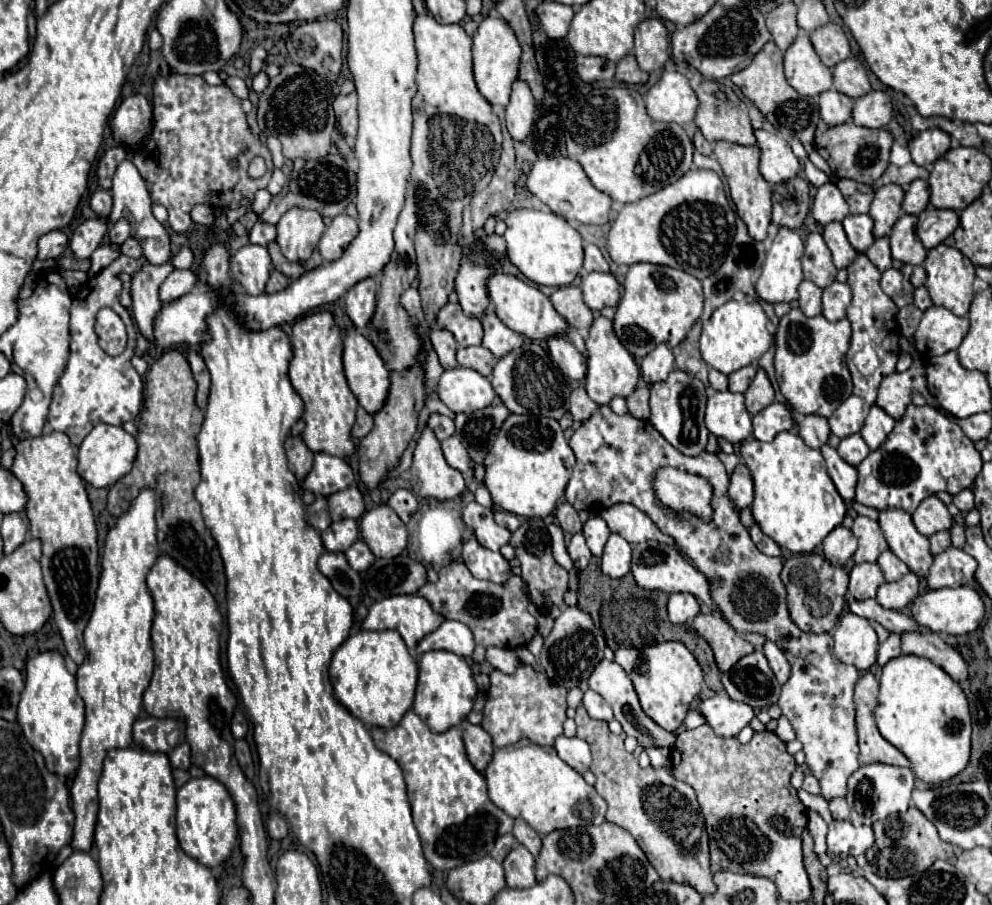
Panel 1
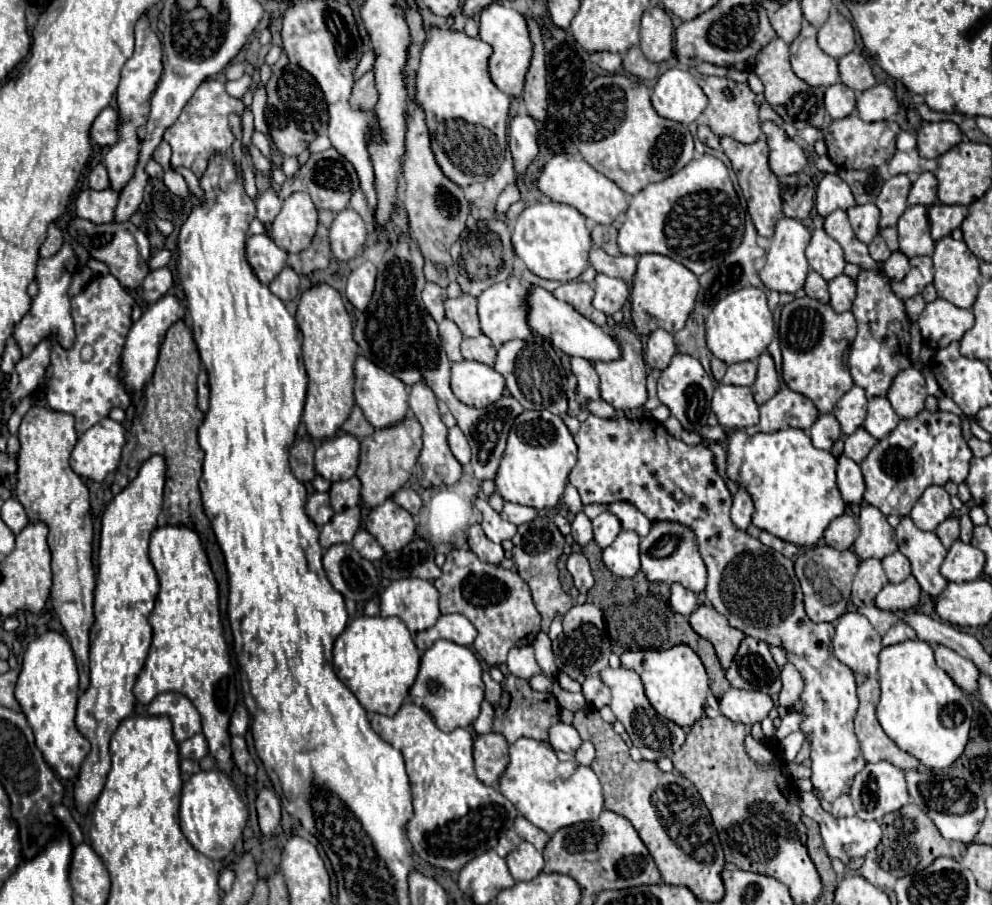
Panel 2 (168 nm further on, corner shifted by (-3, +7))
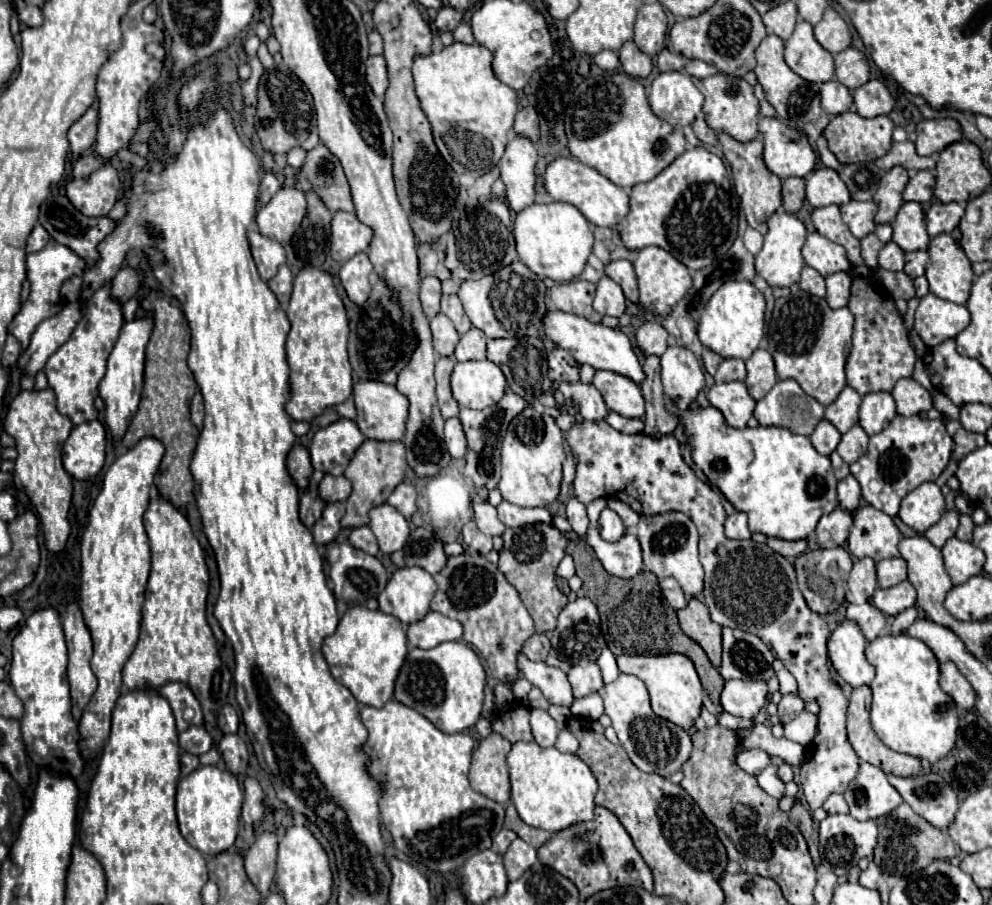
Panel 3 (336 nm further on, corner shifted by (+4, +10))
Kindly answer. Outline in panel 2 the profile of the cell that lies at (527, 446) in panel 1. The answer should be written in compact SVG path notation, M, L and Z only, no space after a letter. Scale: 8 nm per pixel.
M525 410L521 416L517 416L509 432L507 450L495 478L497 492L507 502L533 506L537 510L555 508L563 496L567 476L575 466L575 462L577 462L577 446L565 422L559 416L551 414L549 410L545 412Z

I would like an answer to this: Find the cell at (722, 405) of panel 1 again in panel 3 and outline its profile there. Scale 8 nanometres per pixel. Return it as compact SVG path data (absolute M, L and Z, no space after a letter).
M742 381L714 383L708 391L708 401L724 415L726 423L736 429L746 427L756 405Z

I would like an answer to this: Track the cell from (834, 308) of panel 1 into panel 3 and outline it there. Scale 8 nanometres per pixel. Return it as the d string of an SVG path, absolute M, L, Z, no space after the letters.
M844 271L834 273L826 279L826 301L832 309L846 307L848 297L850 297L850 283L852 283L852 279Z

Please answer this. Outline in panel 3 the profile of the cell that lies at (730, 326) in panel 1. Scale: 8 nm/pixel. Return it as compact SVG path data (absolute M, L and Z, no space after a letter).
M728 281L706 303L698 325L698 337L708 349L722 357L748 359L760 347L765 335L765 310L764 295L752 283Z

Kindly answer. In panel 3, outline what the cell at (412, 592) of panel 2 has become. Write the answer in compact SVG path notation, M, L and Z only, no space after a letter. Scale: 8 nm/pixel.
M420 567L396 569L386 589L378 595L380 611L398 617L406 625L416 623L430 611L436 589L438 587L428 571Z

